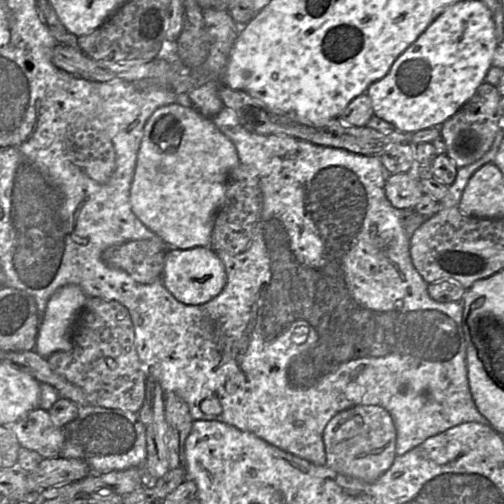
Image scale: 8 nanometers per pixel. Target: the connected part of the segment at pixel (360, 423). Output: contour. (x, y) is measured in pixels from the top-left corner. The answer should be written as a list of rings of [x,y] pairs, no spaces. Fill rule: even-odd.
[[[356,405],[338,412],[323,432],[326,466],[367,483],[376,481],[392,465],[396,427],[390,413],[379,405]]]

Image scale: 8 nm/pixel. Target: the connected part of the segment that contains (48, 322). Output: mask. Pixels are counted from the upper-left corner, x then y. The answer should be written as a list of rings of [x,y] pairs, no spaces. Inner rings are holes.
[[[74,284],[65,285],[49,299],[40,319],[34,350],[48,358],[57,351],[69,351],[74,327],[88,296]]]

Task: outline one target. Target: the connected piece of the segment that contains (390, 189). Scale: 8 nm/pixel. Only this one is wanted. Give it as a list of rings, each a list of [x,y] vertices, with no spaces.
[[[413,172],[391,174],[385,184],[385,194],[397,209],[413,209],[423,197],[418,178]]]

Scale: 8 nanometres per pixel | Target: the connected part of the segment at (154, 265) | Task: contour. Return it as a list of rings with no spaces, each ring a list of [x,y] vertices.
[[[161,239],[132,240],[108,247],[102,252],[101,258],[107,266],[125,271],[136,282],[151,284],[161,280],[165,257],[170,249],[170,246]]]

